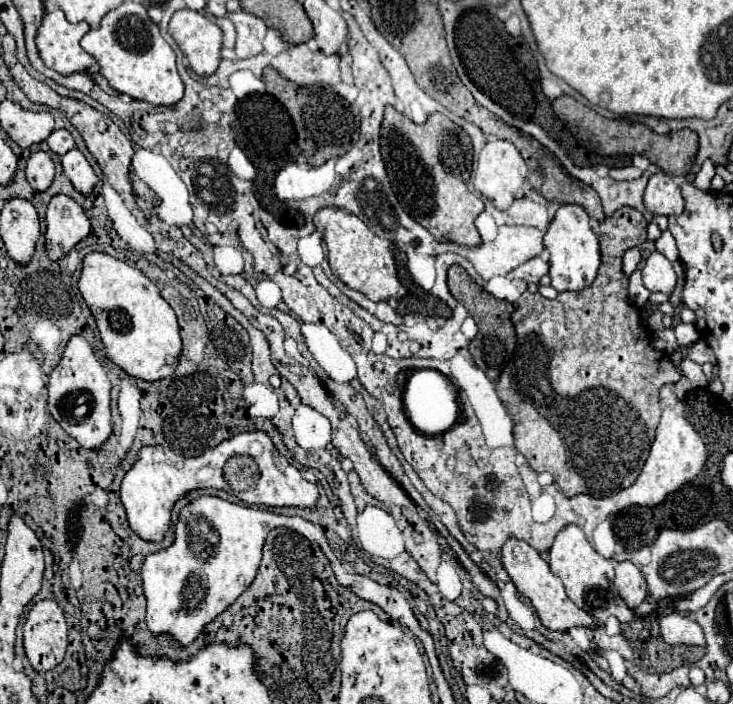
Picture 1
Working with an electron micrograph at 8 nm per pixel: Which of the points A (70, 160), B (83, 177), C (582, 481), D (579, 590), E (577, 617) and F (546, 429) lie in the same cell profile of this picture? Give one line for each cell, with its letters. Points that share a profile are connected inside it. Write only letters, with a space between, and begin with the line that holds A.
A B
C F
D
E

